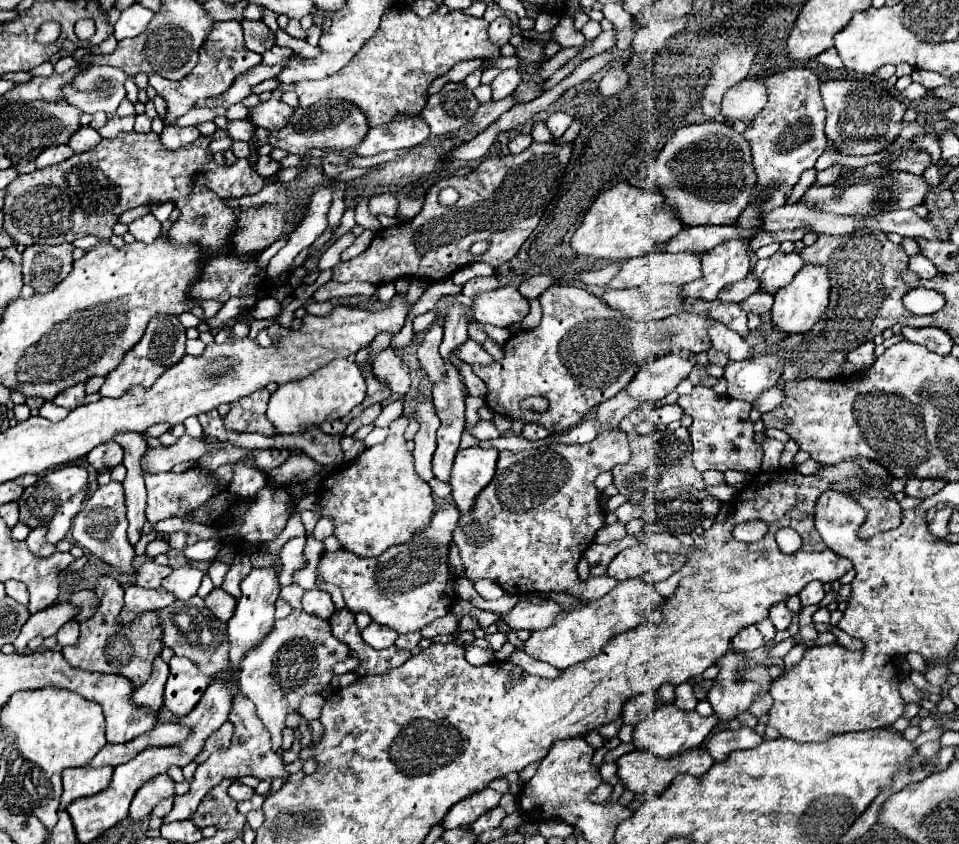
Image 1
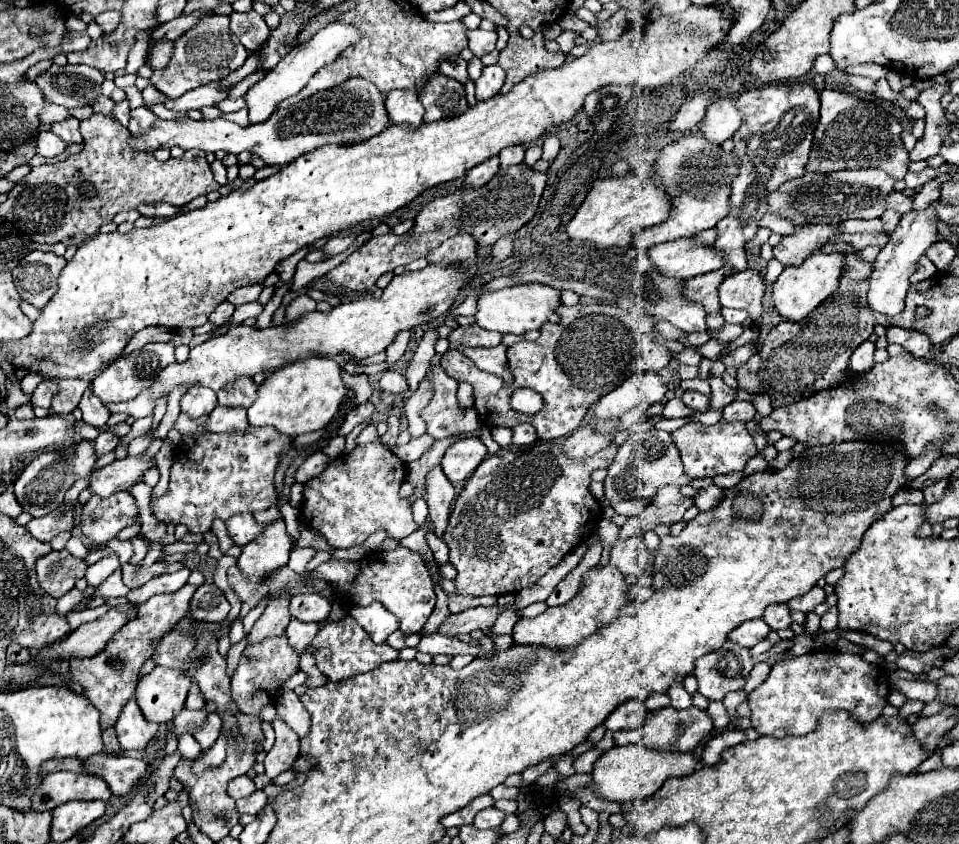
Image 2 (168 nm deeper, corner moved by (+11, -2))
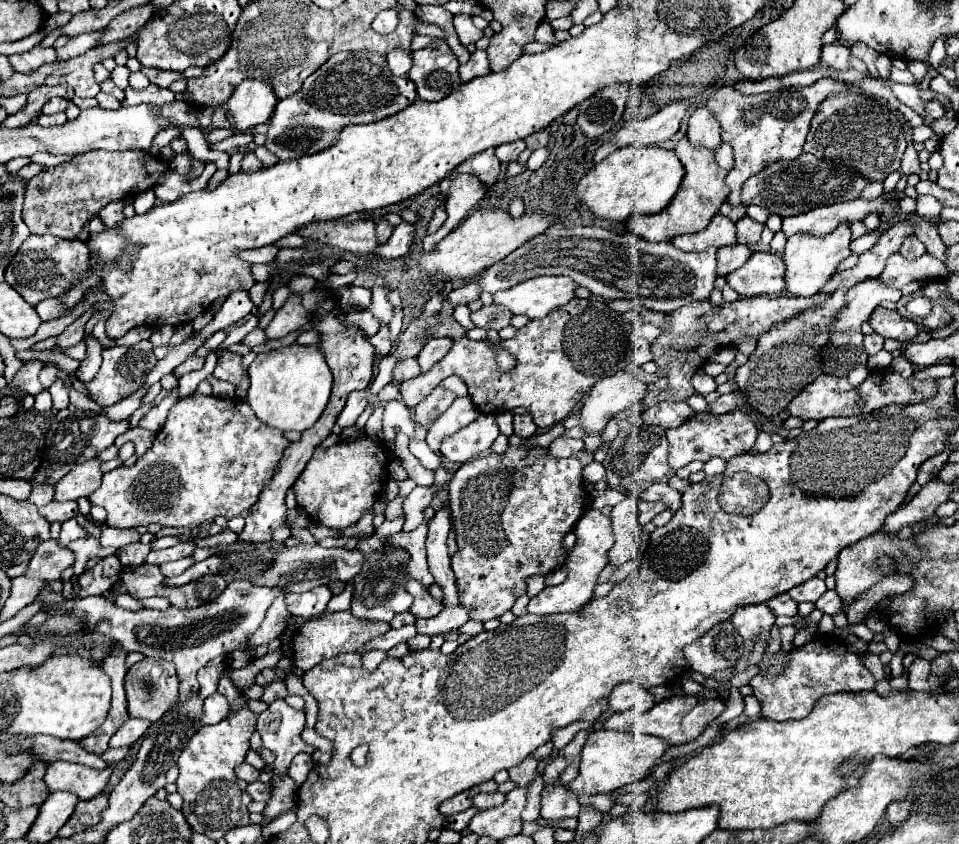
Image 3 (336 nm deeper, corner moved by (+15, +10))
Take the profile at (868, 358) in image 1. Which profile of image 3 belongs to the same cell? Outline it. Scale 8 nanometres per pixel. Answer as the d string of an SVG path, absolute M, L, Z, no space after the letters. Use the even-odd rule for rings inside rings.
M876 333L864 337L864 349L868 351L868 355L878 353L878 351L882 349L882 345L884 345L884 337L880 337L880 335L876 335Z

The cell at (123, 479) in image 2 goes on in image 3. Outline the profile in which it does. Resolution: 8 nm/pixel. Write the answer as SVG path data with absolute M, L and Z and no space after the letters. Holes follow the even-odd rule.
M92 459L82 465L76 465L68 475L64 475L58 481L54 501L70 501L70 499L88 497L100 485L100 479L102 479L100 463L102 461Z

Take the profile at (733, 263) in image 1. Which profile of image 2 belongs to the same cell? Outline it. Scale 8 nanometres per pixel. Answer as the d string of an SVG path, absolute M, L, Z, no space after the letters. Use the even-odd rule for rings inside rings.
M768 83L740 95L736 107L744 113L744 123L732 137L740 173L732 181L732 209L728 217L716 225L718 239L712 243L712 247L722 253L724 265L728 265L732 273L744 271L748 265L744 243L756 235L760 227L758 221L768 211L768 191L772 193L772 189L778 189L784 181L804 175L818 121L820 99L818 91L808 83Z

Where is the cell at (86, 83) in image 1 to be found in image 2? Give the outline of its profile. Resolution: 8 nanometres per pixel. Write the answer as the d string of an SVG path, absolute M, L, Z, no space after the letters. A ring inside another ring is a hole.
M52 65L46 73L36 79L46 101L68 109L92 105L100 95L104 73L88 65Z

